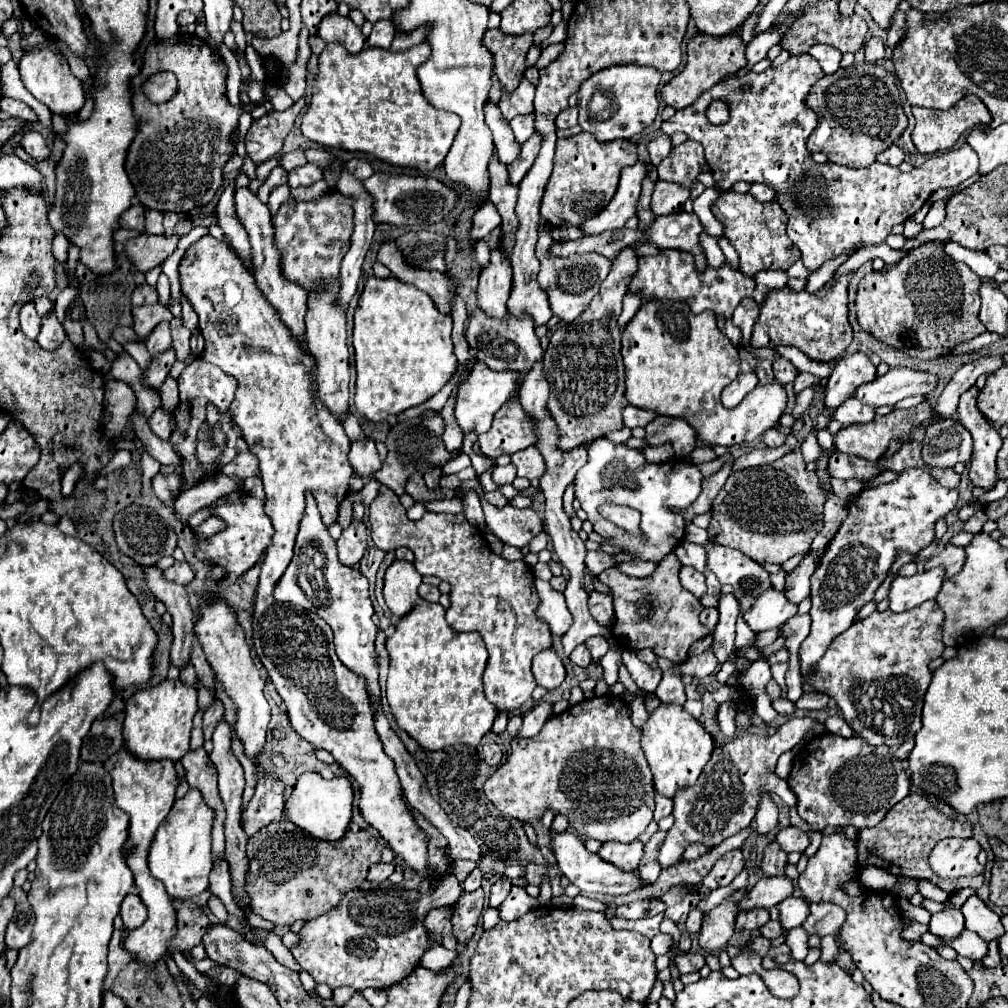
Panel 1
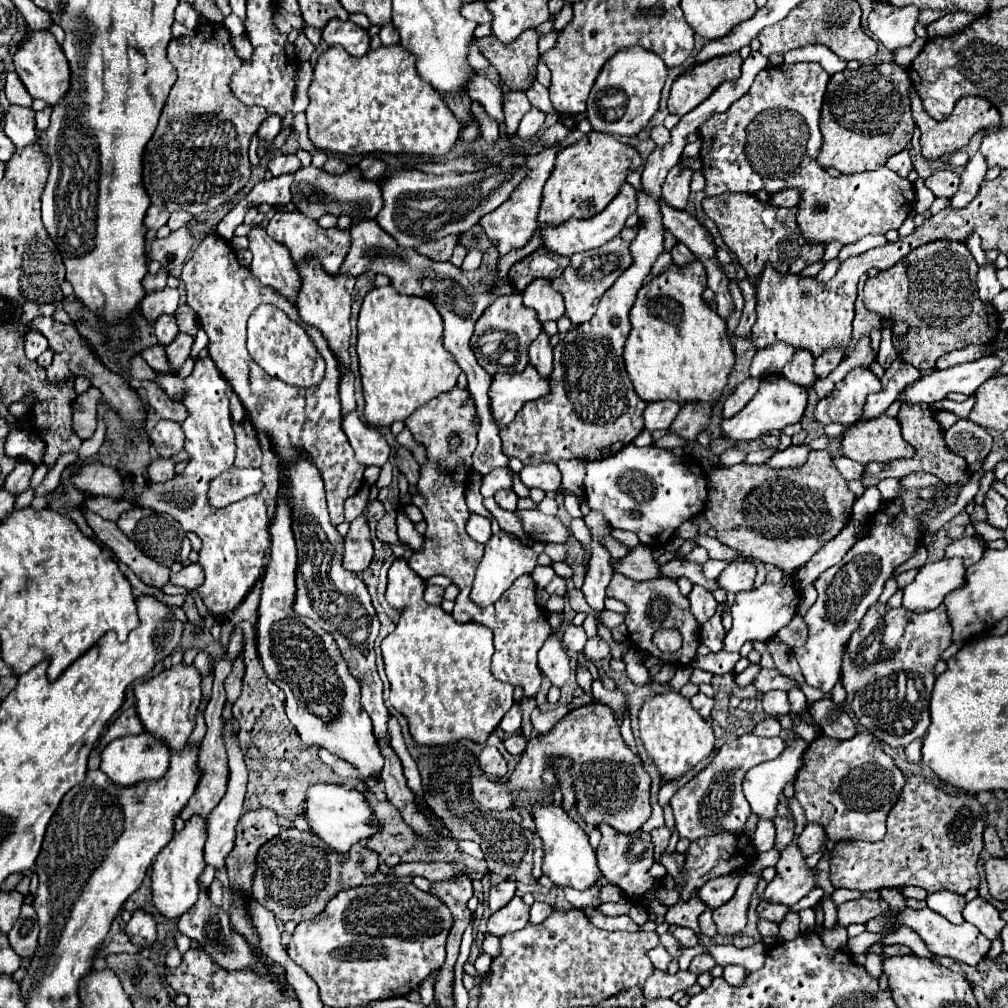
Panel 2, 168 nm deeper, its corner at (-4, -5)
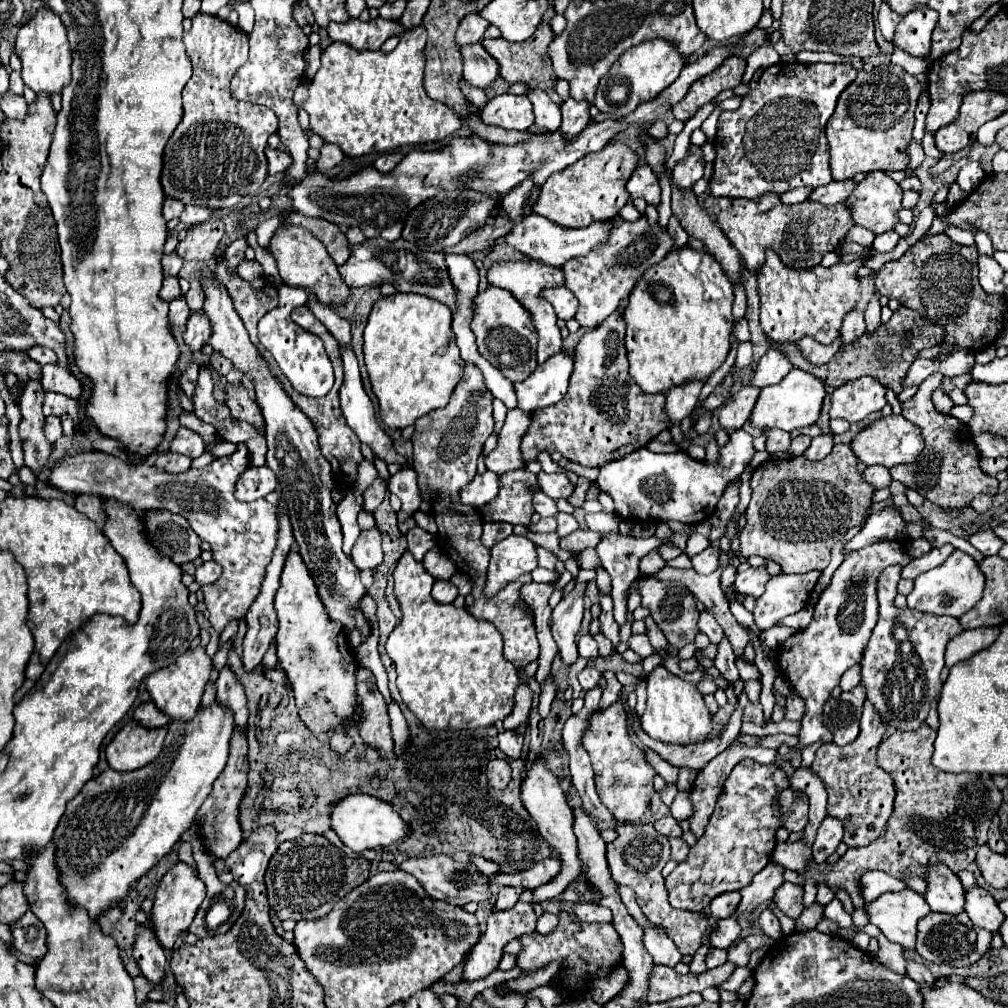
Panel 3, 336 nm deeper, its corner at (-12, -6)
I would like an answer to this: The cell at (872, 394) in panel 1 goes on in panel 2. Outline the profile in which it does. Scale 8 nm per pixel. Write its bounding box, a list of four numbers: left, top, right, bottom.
[901,355,1001,403]

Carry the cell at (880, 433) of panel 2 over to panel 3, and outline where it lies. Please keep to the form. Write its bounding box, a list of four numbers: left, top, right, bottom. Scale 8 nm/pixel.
[851,414,925,468]

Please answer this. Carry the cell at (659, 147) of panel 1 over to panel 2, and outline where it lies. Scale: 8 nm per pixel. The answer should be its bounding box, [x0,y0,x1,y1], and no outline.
[651,125,669,147]

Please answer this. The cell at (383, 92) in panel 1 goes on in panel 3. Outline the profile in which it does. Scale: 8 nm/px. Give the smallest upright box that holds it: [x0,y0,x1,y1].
[303,26,461,156]

